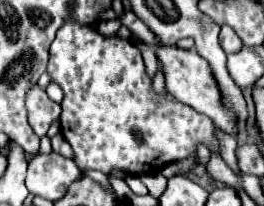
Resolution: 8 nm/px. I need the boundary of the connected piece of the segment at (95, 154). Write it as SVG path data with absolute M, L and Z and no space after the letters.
M67 20L59 28L57 38L51 44L47 72L51 80L63 88L65 94L61 102L61 132L75 152L75 164L79 166L79 170L101 170L105 174L121 170L123 174L133 176L155 174L173 160L185 158L195 152L197 144L205 144L209 150L217 150L215 126L211 118L191 110L169 94L157 96L151 88L149 76L145 74L141 52L131 40L123 40L119 36L101 36L99 32L91 30L91 26L81 26Z

